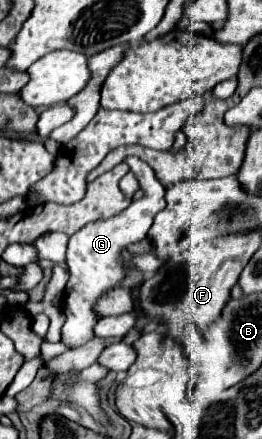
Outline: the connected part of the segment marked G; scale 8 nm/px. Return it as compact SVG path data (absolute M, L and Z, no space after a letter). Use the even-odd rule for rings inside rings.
M127 157L125 163L131 167L135 179L139 181L139 189L143 189L143 199L133 201L127 209L121 213L109 217L91 221L85 227L81 227L77 233L69 237L67 245L67 269L69 269L69 283L65 289L65 297L61 301L61 311L65 315L65 323L61 327L61 343L65 343L69 349L77 349L85 345L89 339L93 339L93 329L99 321L99 315L95 313L95 305L101 299L103 293L113 289L117 283L121 283L127 275L127 265L123 261L123 251L145 239L149 227L153 225L153 217L165 209L165 187L157 181L153 175L153 169L143 163L141 159Z

